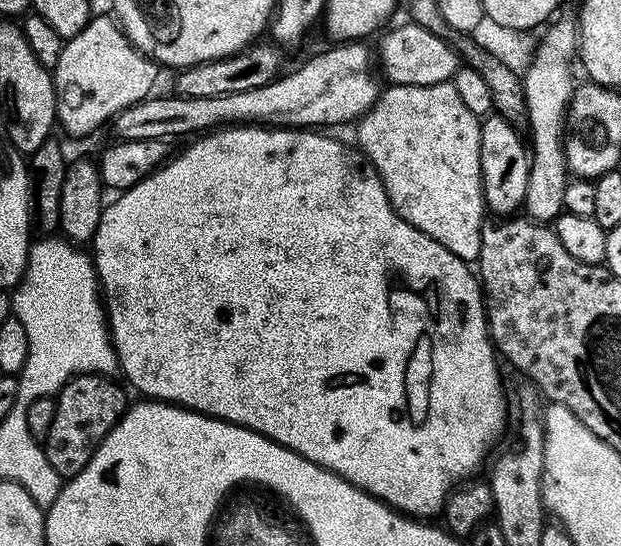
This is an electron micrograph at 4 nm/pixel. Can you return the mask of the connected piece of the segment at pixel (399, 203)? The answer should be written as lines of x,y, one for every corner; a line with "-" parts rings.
453,81
427,86
387,85
379,93
374,107
358,119
356,129
357,149
376,168
394,211
408,220
408,224
424,232
424,236
448,248
448,252
452,252
452,256
456,256
461,262
477,263
484,225
482,214
487,213
480,172
482,124
479,115
468,112
468,107
456,93

